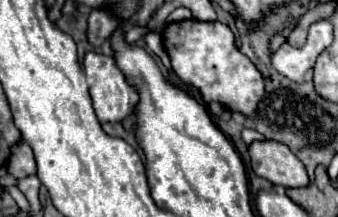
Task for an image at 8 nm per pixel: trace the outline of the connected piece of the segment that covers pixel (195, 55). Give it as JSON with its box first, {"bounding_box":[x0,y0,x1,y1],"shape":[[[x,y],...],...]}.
{"bounding_box":[162,19,264,117],"shape":[[[190,19],[190,23],[170,23],[162,39],[170,55],[172,69],[182,83],[200,91],[204,103],[222,101],[230,111],[240,111],[254,117],[256,105],[264,95],[264,79],[252,61],[238,51],[236,37],[228,25],[220,21],[204,23],[196,19]]]}

